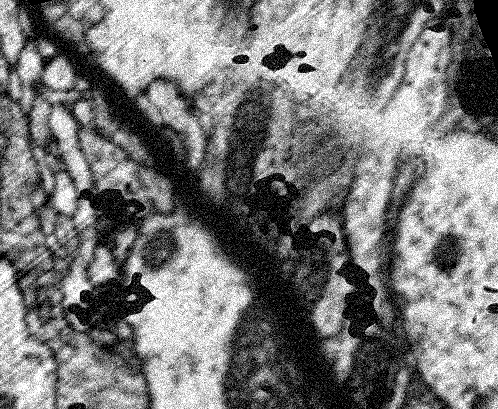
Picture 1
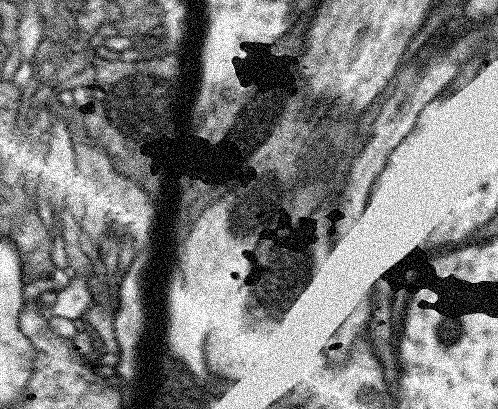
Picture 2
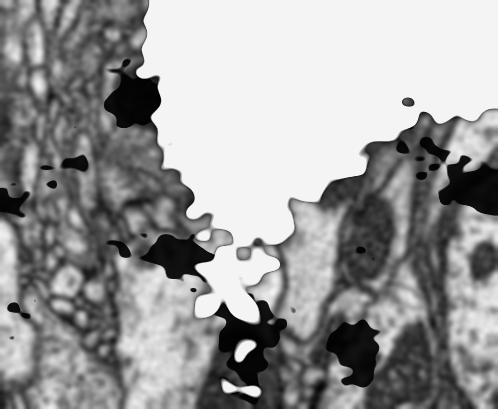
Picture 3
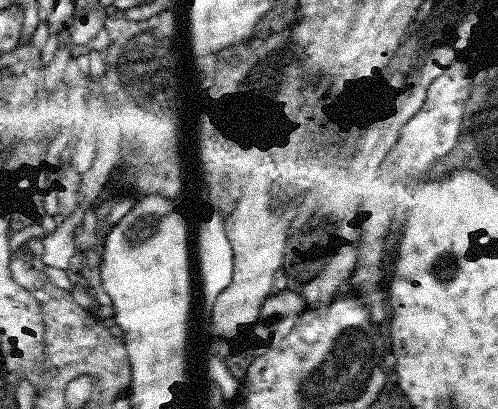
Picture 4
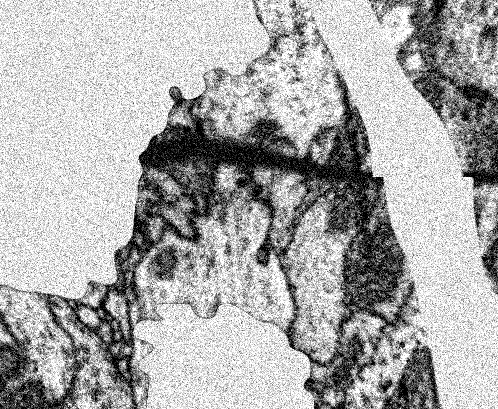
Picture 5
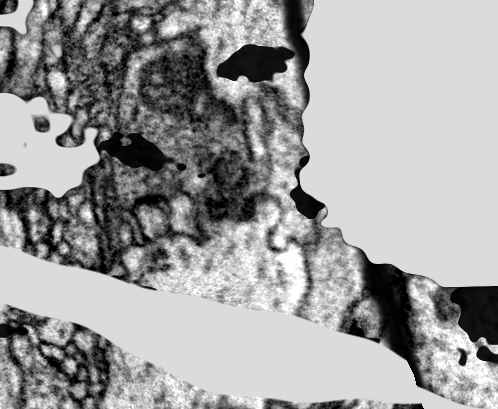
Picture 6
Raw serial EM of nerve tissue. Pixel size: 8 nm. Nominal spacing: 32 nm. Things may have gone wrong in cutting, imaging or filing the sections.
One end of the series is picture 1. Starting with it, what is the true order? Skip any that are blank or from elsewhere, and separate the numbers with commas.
1, 4, 2, 5, 3, 6

